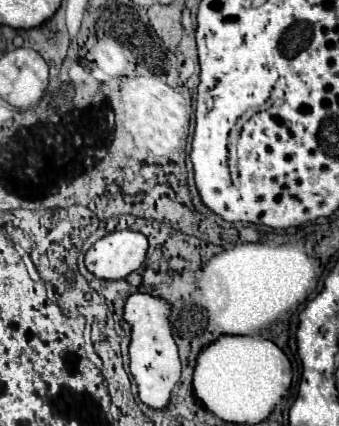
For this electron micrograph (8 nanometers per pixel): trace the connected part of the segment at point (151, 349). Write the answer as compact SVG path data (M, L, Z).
M132 294L124 306L124 320L132 326L130 372L138 384L140 400L150 408L164 408L181 376L181 361L168 322L170 306L150 294Z

